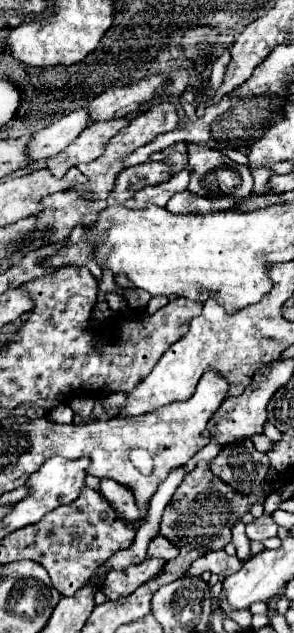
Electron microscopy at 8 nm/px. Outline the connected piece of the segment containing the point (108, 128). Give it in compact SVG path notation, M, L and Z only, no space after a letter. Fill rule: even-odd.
M127 118L89 124L63 152L59 152L59 156L47 160L47 168L53 172L53 176L63 178L71 166L93 162L103 154L105 144L111 140L111 136L115 136L125 126L129 126Z

